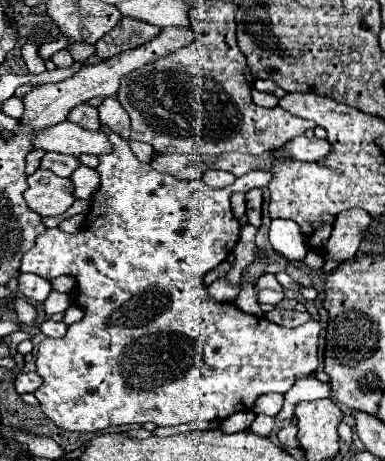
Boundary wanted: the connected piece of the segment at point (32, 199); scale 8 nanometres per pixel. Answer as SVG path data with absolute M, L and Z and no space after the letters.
M38 168L28 176L28 188L24 192L24 200L40 216L60 216L64 214L74 198L70 194L72 182L68 178L60 178L50 170Z

